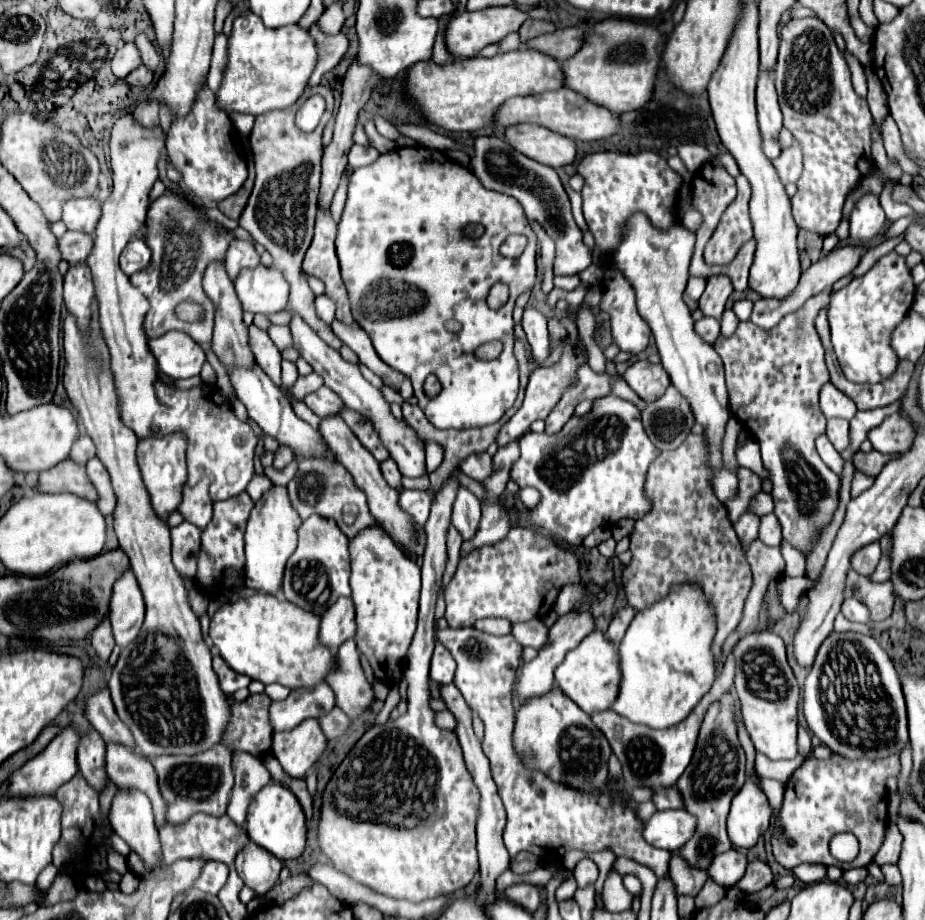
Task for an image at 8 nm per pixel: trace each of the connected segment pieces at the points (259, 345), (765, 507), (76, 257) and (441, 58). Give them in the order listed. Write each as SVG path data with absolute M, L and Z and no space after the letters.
M254 324L250 326L250 340L252 340L252 352L256 356L256 364L268 374L268 378L280 386L280 362L282 362L282 356L278 352L278 348L272 344L270 336L256 328Z
M760 492L756 498L752 498L752 502L750 502L750 508L752 508L752 512L756 512L758 516L764 516L764 514L772 512L772 510L774 510L772 496L768 496L766 492Z
M68 230L60 240L60 252L62 252L62 258L70 264L80 264L88 258L88 254L92 252L94 248L94 236L90 234L84 234L84 232L72 232Z
M446 16L440 18L440 34L438 34L436 44L434 44L434 56L432 56L432 60L434 60L436 64L446 64L446 62L454 60L454 58L448 54L446 44L444 44L444 28L446 28Z

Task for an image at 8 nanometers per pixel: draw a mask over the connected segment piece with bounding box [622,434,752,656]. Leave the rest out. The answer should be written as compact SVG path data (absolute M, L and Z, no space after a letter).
M690 434L676 450L662 452L650 464L646 492L654 508L634 524L630 534L632 560L622 570L622 588L628 604L644 610L666 596L672 584L698 582L716 610L718 632L712 642L712 652L718 656L722 642L742 618L742 608L752 586L752 572L726 506L710 486L712 472L707 461L703 436Z

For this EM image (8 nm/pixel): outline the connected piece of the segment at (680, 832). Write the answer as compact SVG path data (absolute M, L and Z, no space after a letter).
M686 810L656 812L644 826L644 838L656 848L678 850L696 832L696 816Z

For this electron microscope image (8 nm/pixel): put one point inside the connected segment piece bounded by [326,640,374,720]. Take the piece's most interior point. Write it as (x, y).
(353, 693)

